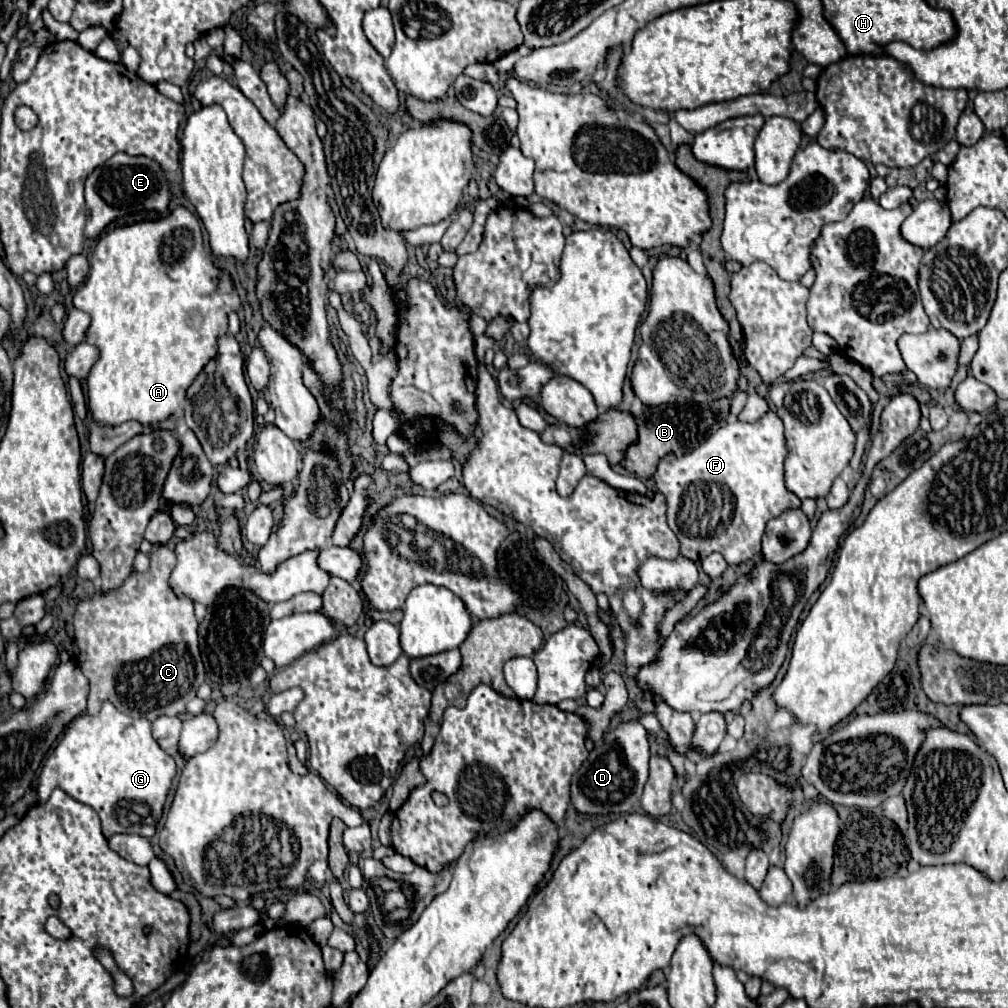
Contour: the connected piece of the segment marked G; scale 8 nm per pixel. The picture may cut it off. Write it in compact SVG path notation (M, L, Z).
M104 702L96 716L76 716L52 746L40 772L38 802L44 802L54 788L62 788L98 812L106 838L120 832L152 838L174 776L174 758L152 738L150 720L130 718L112 702Z

